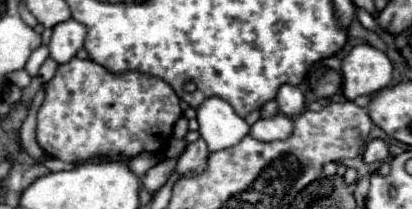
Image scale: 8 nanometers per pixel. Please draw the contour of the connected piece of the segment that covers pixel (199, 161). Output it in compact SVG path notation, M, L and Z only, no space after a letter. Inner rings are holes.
M198 138L196 142L188 144L182 158L178 160L176 172L182 176L192 176L192 174L200 174L202 170L206 170L208 164L208 146L202 138Z

